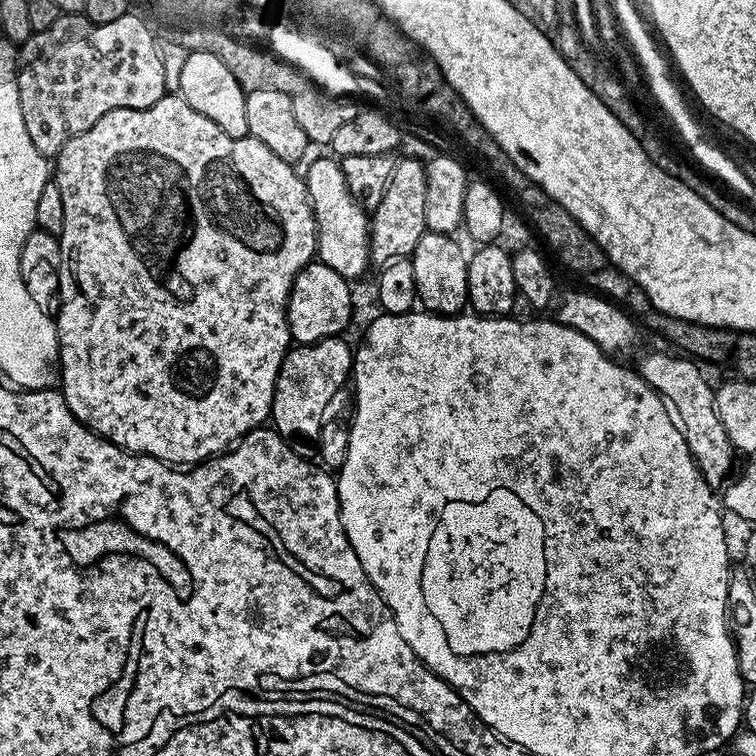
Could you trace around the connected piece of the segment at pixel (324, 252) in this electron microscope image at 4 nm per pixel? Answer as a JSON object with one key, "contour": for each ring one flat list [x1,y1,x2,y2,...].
{"contour":[[328,156,318,157,309,166,308,172,303,173,304,184,308,188,308,200,316,216,318,237,316,256,319,263,330,266,330,270,338,270,338,274,342,274,348,281,356,282,356,279,370,266,368,254,370,216,350,194,346,178,340,169,339,159]]}

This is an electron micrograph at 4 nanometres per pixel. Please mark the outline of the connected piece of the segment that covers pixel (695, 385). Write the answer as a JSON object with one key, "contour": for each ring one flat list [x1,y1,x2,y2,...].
{"contour":[[648,352,641,358,638,371,674,413,682,438,686,438,686,446,700,467,704,481,713,490,719,489,733,475,732,463,738,459,738,453,726,434,726,426,722,426,722,418,718,418,716,393,699,374,699,363,680,354,672,357,664,352]]}

